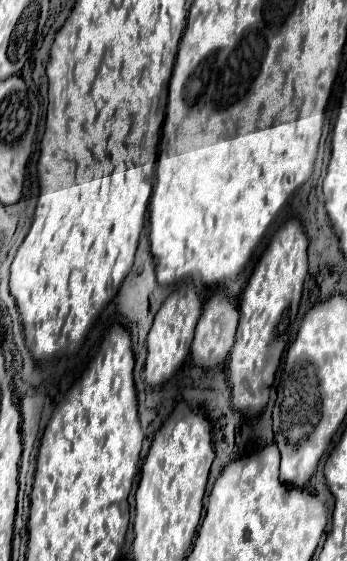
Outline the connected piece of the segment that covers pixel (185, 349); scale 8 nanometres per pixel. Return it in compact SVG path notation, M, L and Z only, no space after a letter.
M186 280L180 290L176 290L174 294L170 294L162 308L158 310L156 318L154 318L154 324L150 328L150 334L148 334L148 340L146 340L146 346L148 346L148 358L146 358L146 368L144 368L144 374L146 374L146 382L150 386L158 386L158 384L164 384L170 380L170 376L178 370L178 366L186 360L188 352L190 352L190 344L192 344L192 338L194 338L194 326L198 322L198 316L200 316L200 298L194 290L194 284L190 280Z

